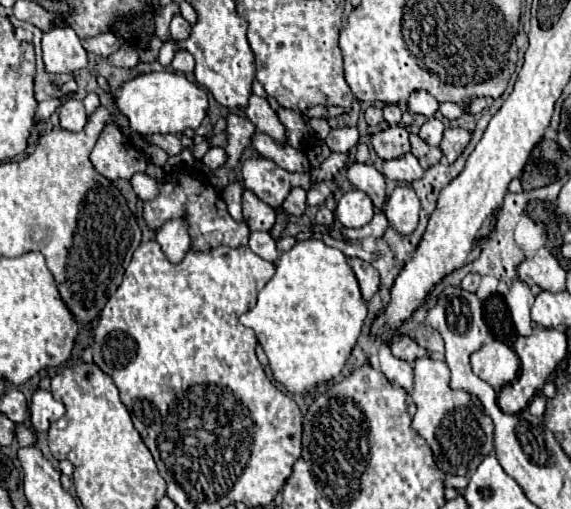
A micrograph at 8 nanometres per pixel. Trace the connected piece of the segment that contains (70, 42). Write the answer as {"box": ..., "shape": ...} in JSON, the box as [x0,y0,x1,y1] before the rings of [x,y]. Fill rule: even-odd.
{"box":[43,28,87,74],"shape":[[[53,28],[43,34],[43,62],[51,74],[75,72],[87,66],[87,52],[73,28]]]}

